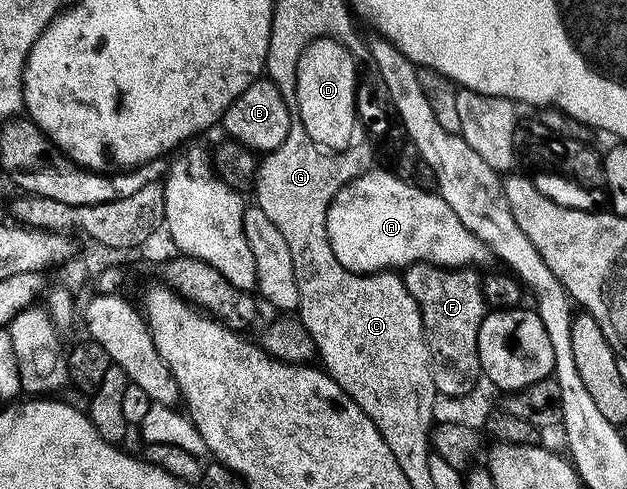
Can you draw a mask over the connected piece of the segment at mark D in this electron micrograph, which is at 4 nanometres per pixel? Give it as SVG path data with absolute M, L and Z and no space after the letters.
M334 37L316 38L302 52L297 63L296 115L317 146L328 151L343 151L351 146L354 129L358 127L357 84L356 61L352 59L350 51Z

